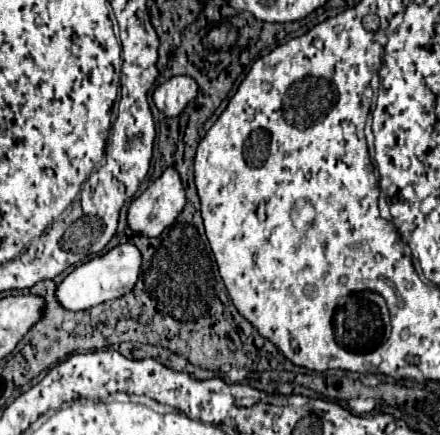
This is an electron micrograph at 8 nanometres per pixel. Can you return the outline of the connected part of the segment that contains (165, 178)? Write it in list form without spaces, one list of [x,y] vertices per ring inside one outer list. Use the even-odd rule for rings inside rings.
[[[166,168],[138,198],[132,200],[128,210],[128,226],[144,236],[156,238],[170,226],[186,206],[186,192],[174,168]]]

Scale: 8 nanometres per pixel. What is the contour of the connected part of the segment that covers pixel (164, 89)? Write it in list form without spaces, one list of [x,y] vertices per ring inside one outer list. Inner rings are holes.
[[[174,76],[154,90],[154,104],[166,116],[178,116],[198,94],[198,84],[190,76]]]

